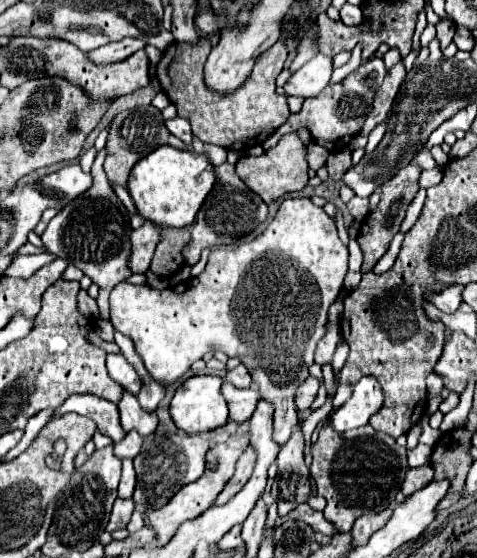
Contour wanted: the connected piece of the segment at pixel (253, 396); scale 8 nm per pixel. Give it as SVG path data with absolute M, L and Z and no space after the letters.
M223 382L221 392L223 392L223 398L229 406L229 418L237 424L247 422L255 410L257 402L259 402L259 392L253 388L241 390L241 388L231 386L229 382Z

